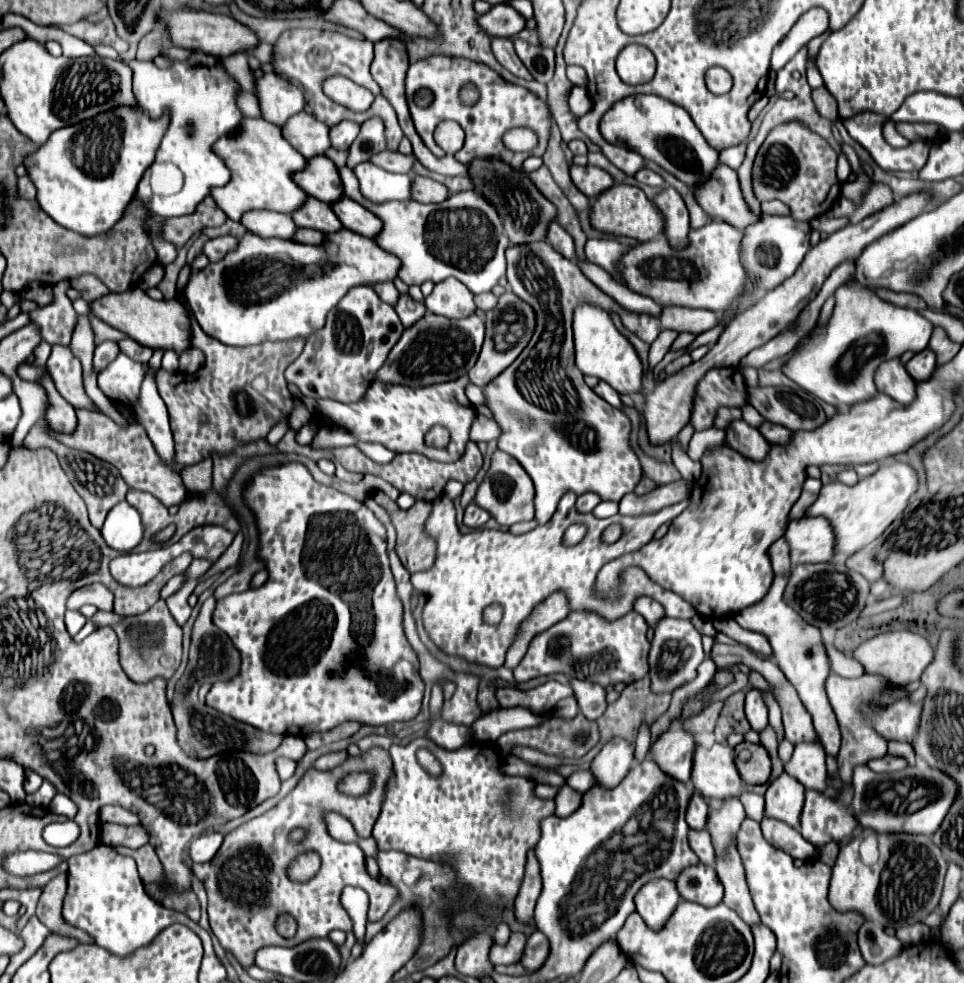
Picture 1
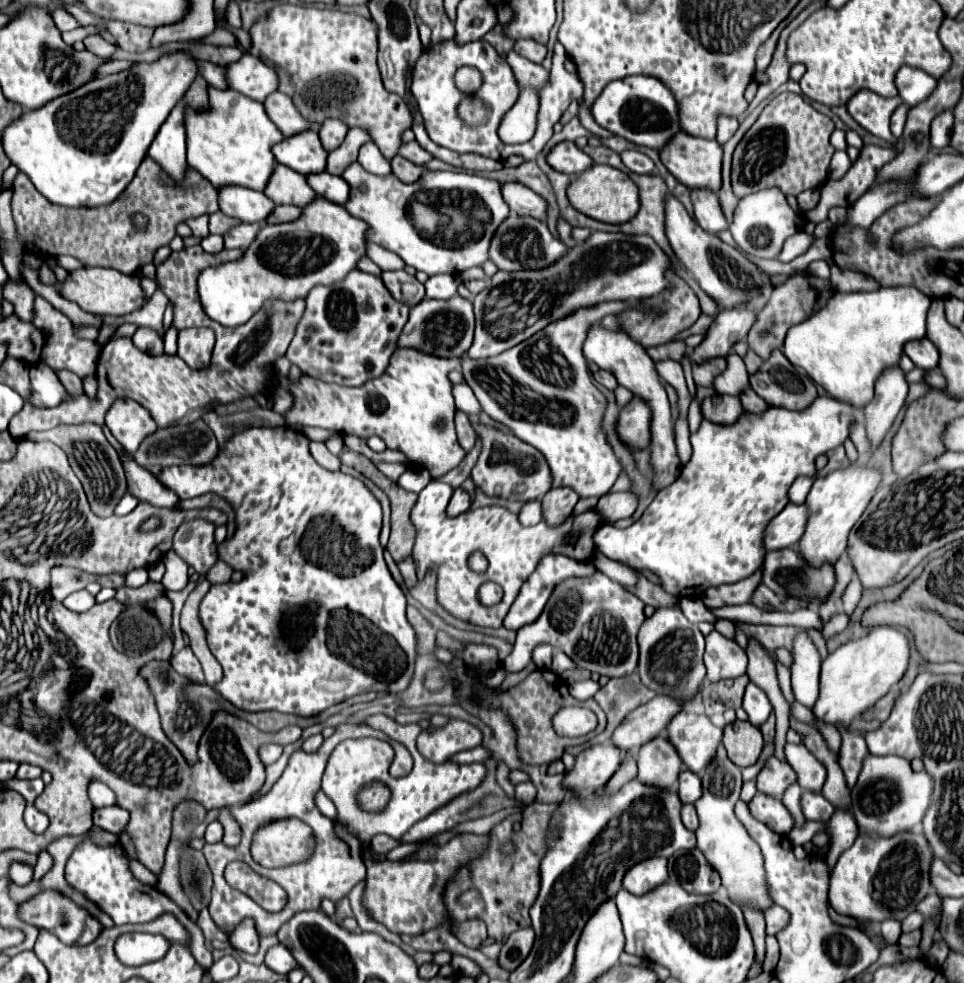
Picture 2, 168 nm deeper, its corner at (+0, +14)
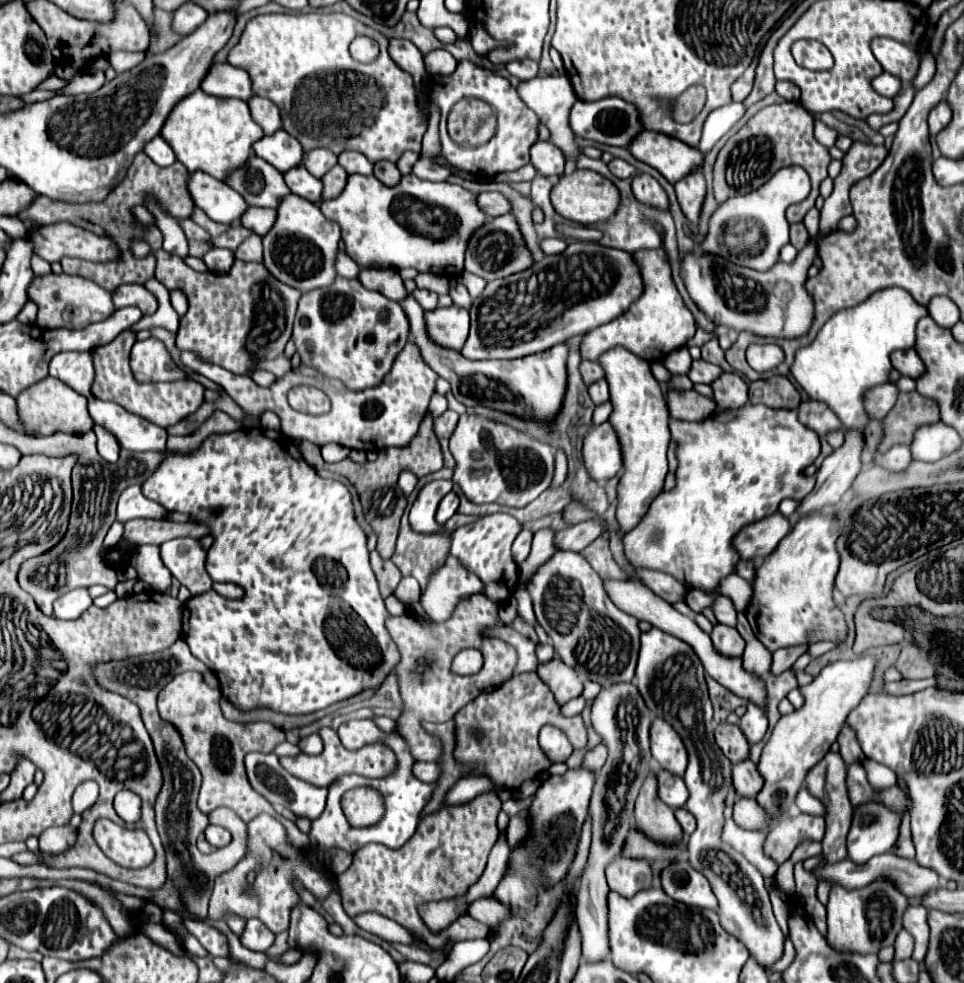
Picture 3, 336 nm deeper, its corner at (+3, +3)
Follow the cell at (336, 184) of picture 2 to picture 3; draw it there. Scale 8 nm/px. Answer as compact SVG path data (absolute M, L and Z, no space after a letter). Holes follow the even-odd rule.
M297 165L297 167L289 169L283 177L285 177L287 187L295 195L299 195L299 197L303 197L307 201L313 201L313 203L321 201L321 187L323 187L323 183L319 179L315 179L303 165Z

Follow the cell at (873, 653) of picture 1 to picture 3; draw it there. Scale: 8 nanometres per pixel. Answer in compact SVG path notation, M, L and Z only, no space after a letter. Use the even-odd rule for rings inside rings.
M869 655L857 657L853 661L837 661L827 665L813 679L813 683L799 687L801 695L805 697L803 707L783 715L777 721L757 763L757 769L763 777L763 787L761 793L755 795L755 801L773 817L773 821L779 821L785 811L795 809L795 795L803 787L807 771L825 757L829 747L835 743L849 711L855 709L869 691L873 669L875 659Z

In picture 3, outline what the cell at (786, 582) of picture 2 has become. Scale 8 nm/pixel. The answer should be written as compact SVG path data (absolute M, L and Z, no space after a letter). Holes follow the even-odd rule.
M739 561L735 565L735 573L743 579L747 579L749 583L753 583L753 577L755 577L755 569L753 569L753 561Z

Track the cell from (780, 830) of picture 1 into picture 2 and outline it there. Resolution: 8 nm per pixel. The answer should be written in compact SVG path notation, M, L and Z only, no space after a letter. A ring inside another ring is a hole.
M756 794L748 806L756 820L764 822L770 830L774 830L780 836L788 836L790 830L794 828L794 816L788 812L788 808L778 798Z

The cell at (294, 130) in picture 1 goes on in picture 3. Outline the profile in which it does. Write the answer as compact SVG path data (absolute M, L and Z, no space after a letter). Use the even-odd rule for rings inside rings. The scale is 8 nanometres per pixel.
M253 95L247 101L253 121L263 129L265 135L275 133L281 127L281 117L279 117L279 109L269 101L269 99L261 99L259 95Z

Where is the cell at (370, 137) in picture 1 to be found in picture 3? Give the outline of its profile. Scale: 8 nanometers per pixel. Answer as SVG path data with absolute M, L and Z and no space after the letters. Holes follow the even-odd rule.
M335 165L325 177L323 177L323 193L321 199L329 201L341 195L341 191L345 189L345 181L347 181L347 173L345 169L341 169L339 165Z

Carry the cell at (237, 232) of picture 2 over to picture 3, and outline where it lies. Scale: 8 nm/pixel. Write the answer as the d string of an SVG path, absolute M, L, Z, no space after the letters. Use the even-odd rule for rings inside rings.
M251 235L249 239L245 239L239 249L235 251L235 257L241 261L263 261L263 247L261 247L261 237L259 235Z

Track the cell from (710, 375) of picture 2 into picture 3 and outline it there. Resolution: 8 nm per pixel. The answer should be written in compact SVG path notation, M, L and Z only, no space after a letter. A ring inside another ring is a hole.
M703 359L693 361L693 363L691 363L691 369L689 369L689 373L687 373L687 377L689 377L693 383L711 383L711 381L715 381L719 375L721 375L721 369L719 369L717 365L713 365L713 363L703 361Z

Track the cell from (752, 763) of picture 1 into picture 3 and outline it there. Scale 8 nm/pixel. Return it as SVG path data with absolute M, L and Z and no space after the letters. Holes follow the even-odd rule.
M721 723L715 729L715 741L731 763L745 761L749 757L749 743L745 741L745 735L737 725Z

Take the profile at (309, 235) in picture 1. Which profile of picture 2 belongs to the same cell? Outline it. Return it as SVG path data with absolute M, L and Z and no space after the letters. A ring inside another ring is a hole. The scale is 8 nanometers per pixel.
M276 206L272 218L268 218L270 224L280 224L280 222L292 222L296 218L300 218L302 208L298 206Z

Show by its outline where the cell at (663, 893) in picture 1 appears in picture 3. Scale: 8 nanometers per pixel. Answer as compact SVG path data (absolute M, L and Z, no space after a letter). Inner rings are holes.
M617 857L605 869L607 883L611 891L617 891L623 897L633 897L641 889L649 889L653 883L653 869L645 859Z

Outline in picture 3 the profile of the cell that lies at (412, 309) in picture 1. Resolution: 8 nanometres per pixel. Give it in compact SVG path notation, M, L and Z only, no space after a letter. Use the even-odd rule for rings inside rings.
M361 269L357 279L367 289L379 291L381 295L385 295L393 301L401 301L407 295L403 281L395 269Z

